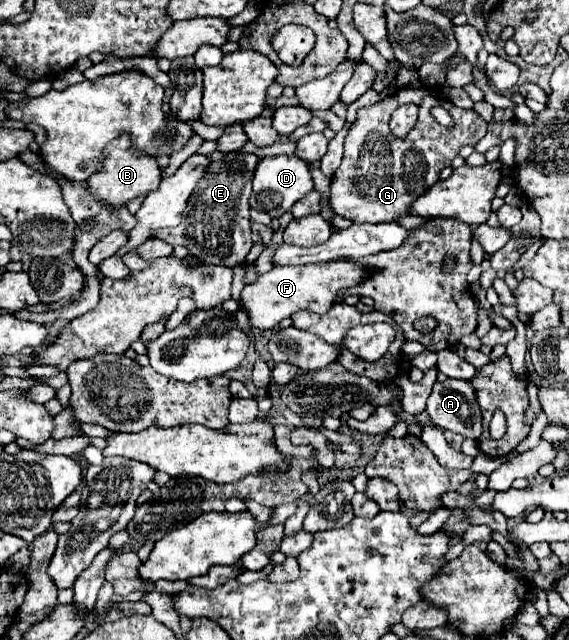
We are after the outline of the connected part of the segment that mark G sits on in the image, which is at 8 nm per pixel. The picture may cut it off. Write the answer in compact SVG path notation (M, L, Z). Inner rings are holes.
M398 89L398 93L384 97L380 103L372 107L364 107L358 111L358 119L348 131L344 141L344 157L342 165L336 169L330 185L330 207L334 213L350 219L352 223L392 223L398 221L400 215L410 213L410 205L440 179L440 171L450 165L450 161L458 155L462 145L476 145L486 135L488 123L474 111L466 111L456 107L452 101L442 97L436 89ZM404 103L418 103L418 123L408 135L408 139L398 141L390 135L388 119L392 111ZM442 105L450 111L454 125L440 125L430 109Z

